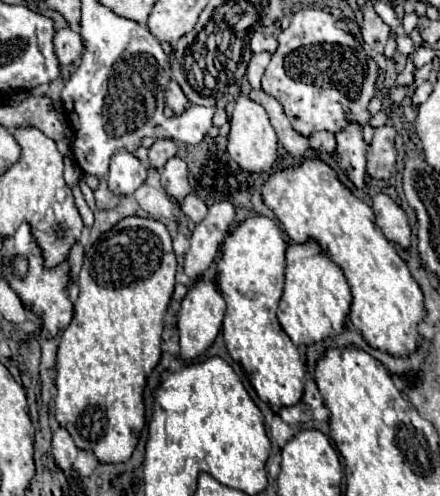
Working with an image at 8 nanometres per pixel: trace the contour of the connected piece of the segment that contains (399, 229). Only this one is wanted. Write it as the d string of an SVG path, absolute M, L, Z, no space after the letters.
M377 194L373 198L373 212L377 218L377 226L383 230L385 238L389 242L395 242L407 248L411 228L409 228L405 212L387 194Z

